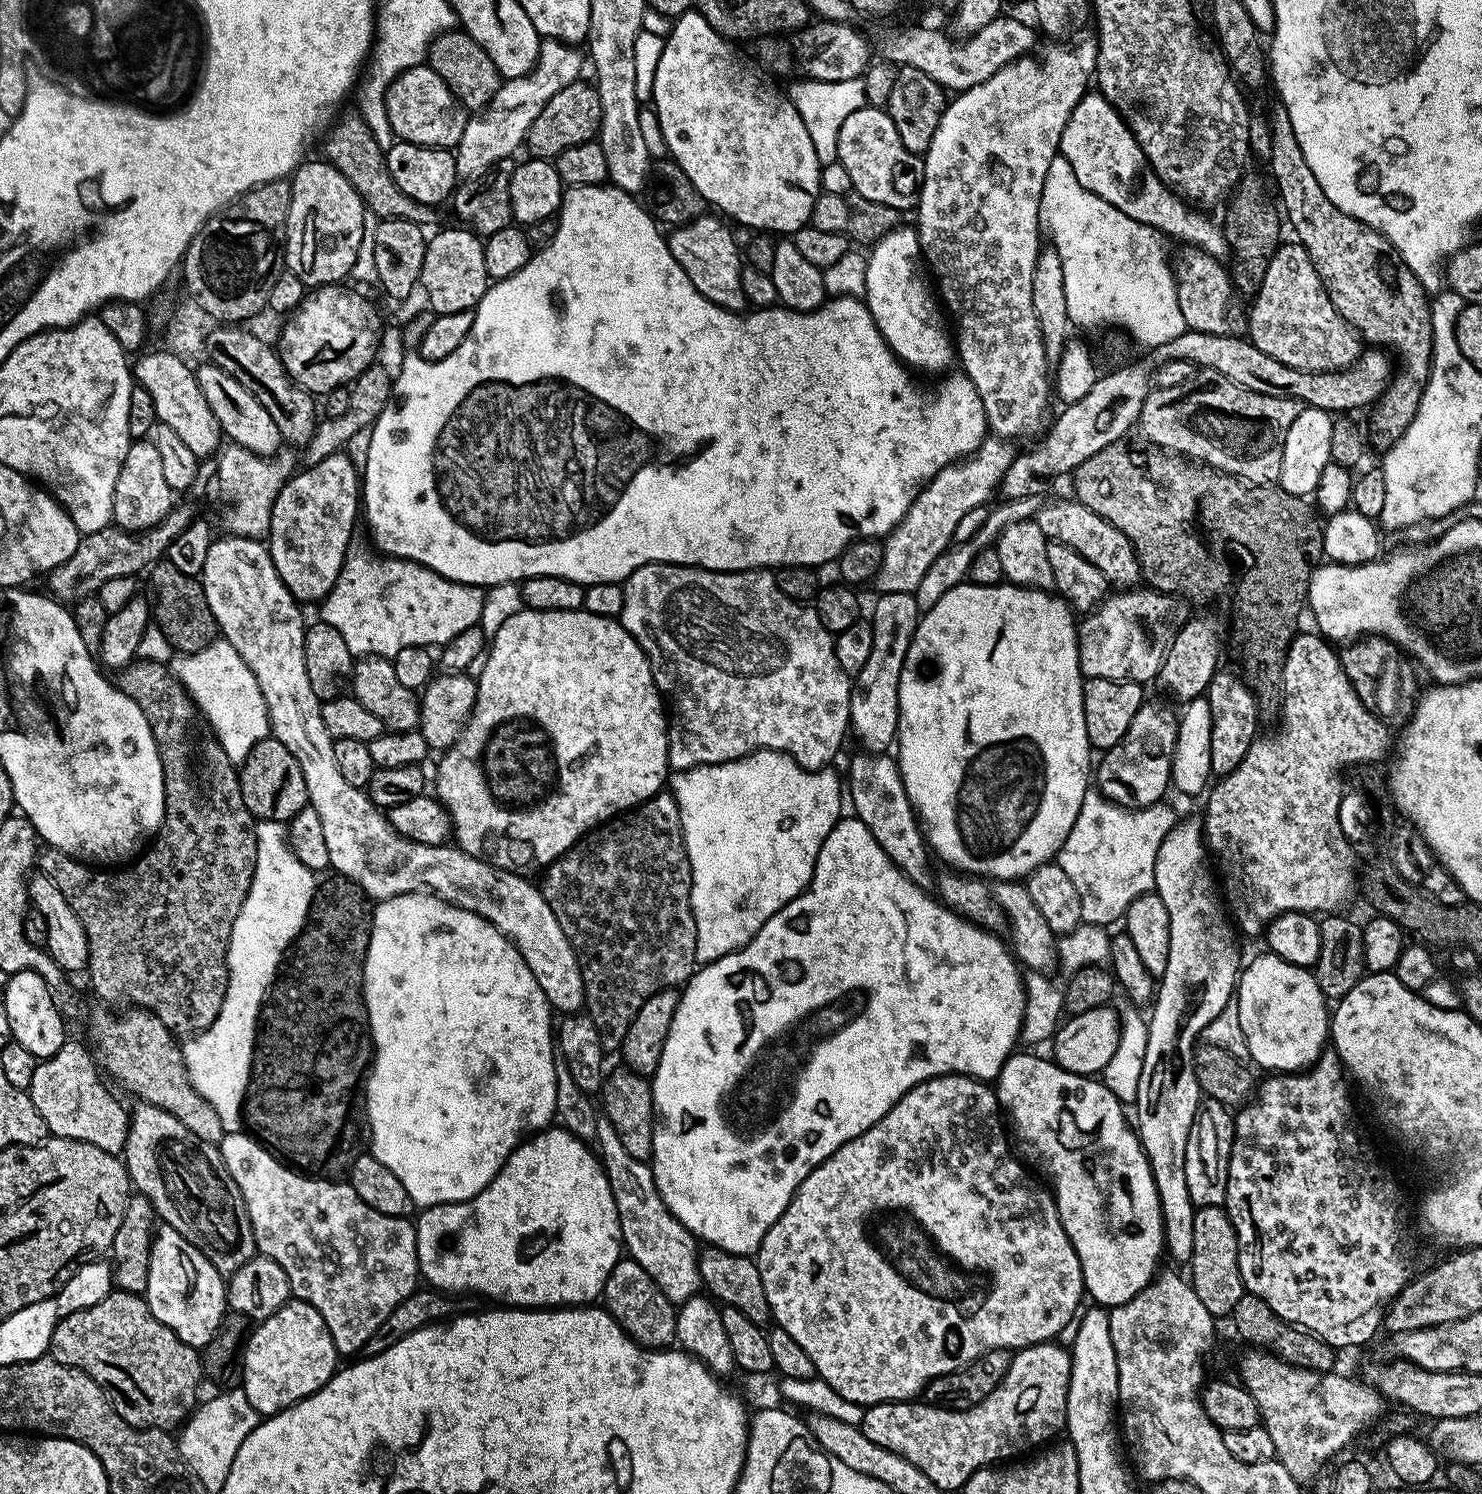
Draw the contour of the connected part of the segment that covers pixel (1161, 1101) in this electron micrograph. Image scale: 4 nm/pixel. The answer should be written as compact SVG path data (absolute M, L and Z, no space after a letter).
M1181 819L1172 827L1170 834L1166 834L1162 846L1158 846L1158 858L1154 862L1154 891L1162 898L1162 902L1166 902L1166 914L1170 914L1170 962L1164 975L1159 977L1158 991L1150 1008L1152 1016L1147 1017L1146 1062L1142 1066L1142 1078L1136 1080L1134 1128L1154 1174L1154 1186L1158 1190L1164 1223L1164 1247L1169 1257L1172 1255L1182 1262L1188 1262L1194 1254L1194 1218L1197 1212L1196 1203L1190 1198L1190 1190L1186 1187L1186 1142L1190 1138L1190 1126L1194 1122L1196 1111L1202 1103L1200 1083L1192 1065L1192 1053L1198 1040L1196 1035L1208 1023L1211 1025L1223 1017L1220 1015L1227 1004L1229 1007L1242 971L1242 959L1240 960L1240 952L1236 949L1237 933L1222 903L1217 877L1214 872L1212 877L1211 871L1213 872L1210 853L1204 842L1201 821Z

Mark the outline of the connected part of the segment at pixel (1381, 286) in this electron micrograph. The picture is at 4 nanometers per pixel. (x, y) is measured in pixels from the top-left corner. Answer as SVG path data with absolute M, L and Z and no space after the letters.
M1277 103L1275 107L1276 109L1272 108L1270 112L1272 156L1266 160L1266 164L1272 167L1270 180L1274 185L1275 195L1282 205L1283 215L1287 223L1288 220L1292 223L1292 228L1296 231L1295 239L1306 250L1306 254L1310 254L1310 262L1314 262L1314 270L1318 270L1318 278L1322 278L1322 286L1330 302L1334 302L1334 310L1358 333L1365 345L1383 348L1398 361L1391 384L1371 409L1371 412L1373 411L1371 447L1373 444L1374 447L1380 448L1379 450L1387 450L1406 430L1406 426L1410 426L1418 410L1418 402L1424 393L1428 372L1434 363L1432 308L1428 305L1430 296L1418 282L1415 274L1406 265L1400 263L1395 248L1385 236L1375 232L1350 214L1338 210L1338 206L1334 206L1334 202L1326 198L1322 186L1318 186L1318 178L1314 178L1314 170L1310 170L1306 162L1306 154L1302 154L1302 146L1298 146L1298 138L1294 134L1294 126L1290 126L1290 114L1286 106Z

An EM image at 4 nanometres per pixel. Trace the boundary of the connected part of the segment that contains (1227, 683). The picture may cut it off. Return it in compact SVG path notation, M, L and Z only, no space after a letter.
M1217 670L1210 682L1206 697L1209 700L1210 718L1213 722L1213 729L1210 732L1210 766L1212 767L1212 776L1221 778L1234 770L1238 770L1238 762L1242 762L1242 758L1246 758L1246 750L1250 750L1250 746L1255 742L1258 735L1256 724L1258 725L1260 720L1260 710L1256 707L1256 699L1252 689L1244 681L1243 675L1237 673L1235 676L1232 672Z

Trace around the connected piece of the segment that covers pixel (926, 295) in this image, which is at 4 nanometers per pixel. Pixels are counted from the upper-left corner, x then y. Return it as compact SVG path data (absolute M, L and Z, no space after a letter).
M915 227L895 228L877 244L871 245L866 259L866 290L862 299L892 353L901 364L917 373L947 373L954 364L954 336L944 325L941 301L926 275L920 235Z

